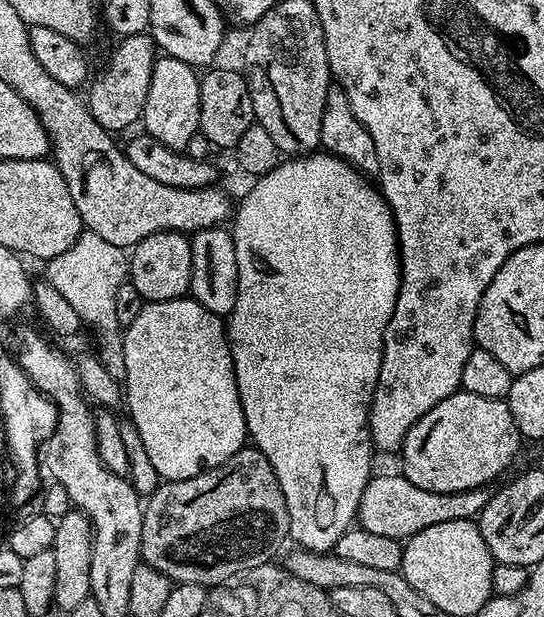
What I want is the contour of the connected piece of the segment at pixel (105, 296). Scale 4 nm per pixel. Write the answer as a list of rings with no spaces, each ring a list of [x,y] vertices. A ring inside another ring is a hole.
[[[85,230],[80,233],[74,246],[46,264],[46,279],[61,291],[66,302],[77,311],[81,323],[94,328],[98,340],[96,354],[110,376],[121,384],[125,380],[126,360],[123,329],[115,317],[115,295],[118,294],[118,286],[127,281],[128,262],[125,249],[113,246],[104,238],[99,238],[98,234]]]

